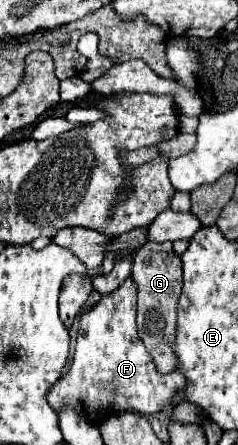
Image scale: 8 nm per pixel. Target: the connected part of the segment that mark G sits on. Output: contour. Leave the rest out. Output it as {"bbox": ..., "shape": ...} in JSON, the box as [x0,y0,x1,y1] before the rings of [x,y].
{"bbox":[132,243,182,373],"shape":[[[146,243],[134,253],[132,263],[132,279],[138,289],[138,309],[136,309],[136,323],[138,335],[144,341],[152,361],[160,373],[170,373],[176,369],[174,361],[174,329],[176,329],[176,303],[182,289],[182,261],[174,253],[172,243]]]}

